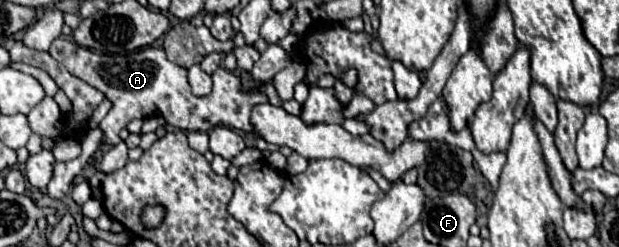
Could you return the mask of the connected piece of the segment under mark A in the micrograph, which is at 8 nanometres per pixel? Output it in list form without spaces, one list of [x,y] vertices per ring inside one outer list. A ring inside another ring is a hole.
[[[55,39],[49,49],[51,57],[57,59],[61,65],[67,67],[67,71],[83,81],[87,81],[91,87],[99,89],[109,101],[111,109],[105,115],[105,119],[97,125],[103,131],[103,145],[115,147],[119,143],[119,131],[135,117],[151,117],[159,111],[159,115],[165,119],[167,125],[183,129],[183,131],[211,131],[215,125],[223,123],[247,133],[253,133],[251,127],[251,109],[257,103],[265,103],[267,97],[263,93],[249,95],[239,77],[229,73],[227,69],[219,67],[213,77],[213,89],[205,97],[197,97],[191,93],[191,87],[187,83],[187,71],[175,63],[171,63],[165,57],[163,49],[147,47],[133,55],[97,55],[87,47],[79,47],[73,41],[67,39]]]

